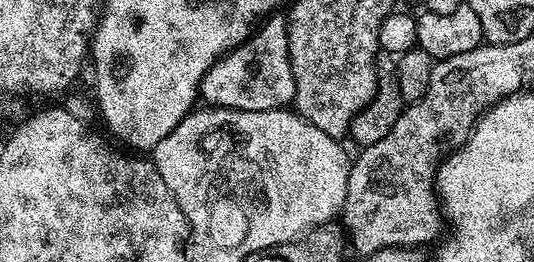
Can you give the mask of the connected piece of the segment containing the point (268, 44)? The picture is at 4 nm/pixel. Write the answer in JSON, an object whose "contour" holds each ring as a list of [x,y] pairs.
{"contour":[[[270,16],[258,25],[242,46],[218,58],[201,81],[200,101],[205,106],[224,106],[227,110],[280,110],[288,107],[295,96],[295,76],[289,59],[289,24],[284,17]]]}

